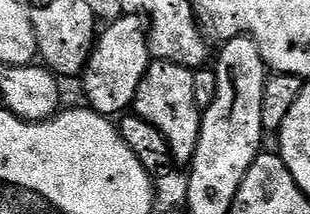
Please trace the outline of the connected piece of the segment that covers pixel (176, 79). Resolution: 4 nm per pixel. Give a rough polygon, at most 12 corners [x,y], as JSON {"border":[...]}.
{"border":[[154,61],[132,109],[192,163],[201,131],[194,71]]}

